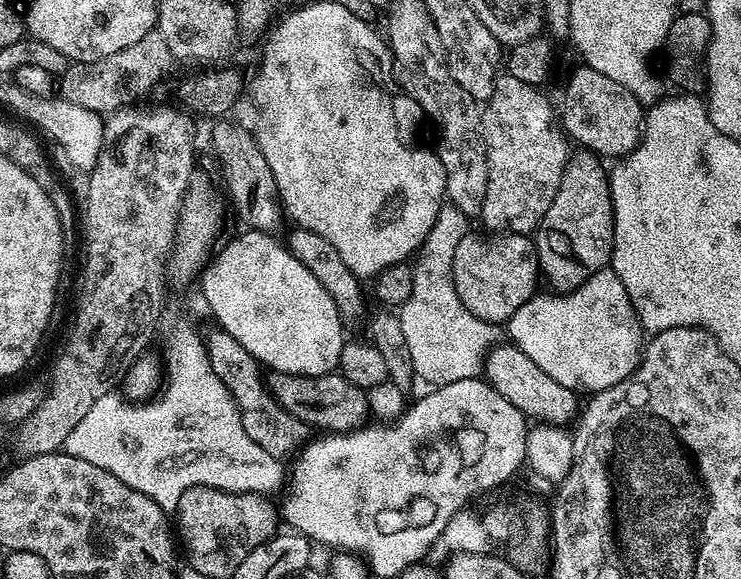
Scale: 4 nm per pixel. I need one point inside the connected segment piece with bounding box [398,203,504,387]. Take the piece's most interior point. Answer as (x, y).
(447, 343)

